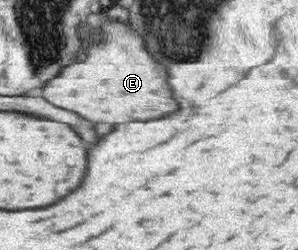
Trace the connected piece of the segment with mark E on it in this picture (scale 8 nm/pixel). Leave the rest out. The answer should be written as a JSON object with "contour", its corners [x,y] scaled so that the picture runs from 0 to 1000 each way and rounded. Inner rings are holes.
{"contour":[[[362,76],[349,120],[369,140],[369,204],[356,204],[336,244],[275,244],[208,276],[195,308],[148,340],[141,388],[188,428],[248,444],[315,492],[396,500],[430,484],[503,484],[597,444],[597,412],[564,348],[564,284],[490,204],[483,156],[423,88],[406,92],[389,76]],[[389,148],[403,156],[403,180]]]}

